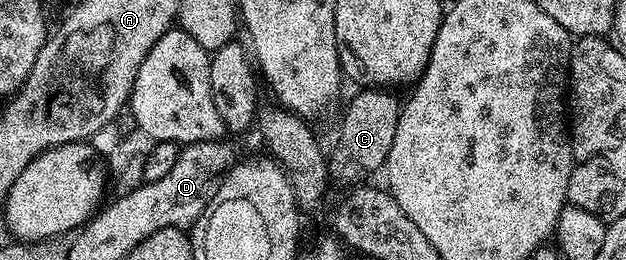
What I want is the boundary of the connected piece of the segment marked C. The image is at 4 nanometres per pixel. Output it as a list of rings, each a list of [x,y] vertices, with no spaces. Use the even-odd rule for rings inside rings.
[[[366,87],[347,105],[335,146],[329,149],[327,172],[332,182],[340,181],[346,187],[355,187],[364,180],[370,169],[382,170],[387,163],[393,135],[397,135],[397,119],[401,108],[400,98],[395,98],[390,88]]]

